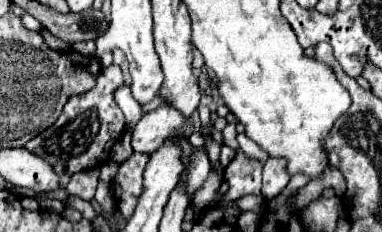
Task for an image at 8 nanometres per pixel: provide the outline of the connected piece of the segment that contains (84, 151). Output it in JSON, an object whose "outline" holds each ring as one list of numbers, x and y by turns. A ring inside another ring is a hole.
{"outline":[[115,64,101,68,95,88,91,88,85,94,71,96,67,100,65,110,59,116,59,120,51,128,47,128,39,136,35,136,35,140,29,140,25,144,25,148,31,154,47,160,55,168,55,172,59,172,59,176,89,170,89,168,95,168,95,166,107,162,113,144,127,130,125,116,113,98,113,90,117,86,123,86,121,68]]}

